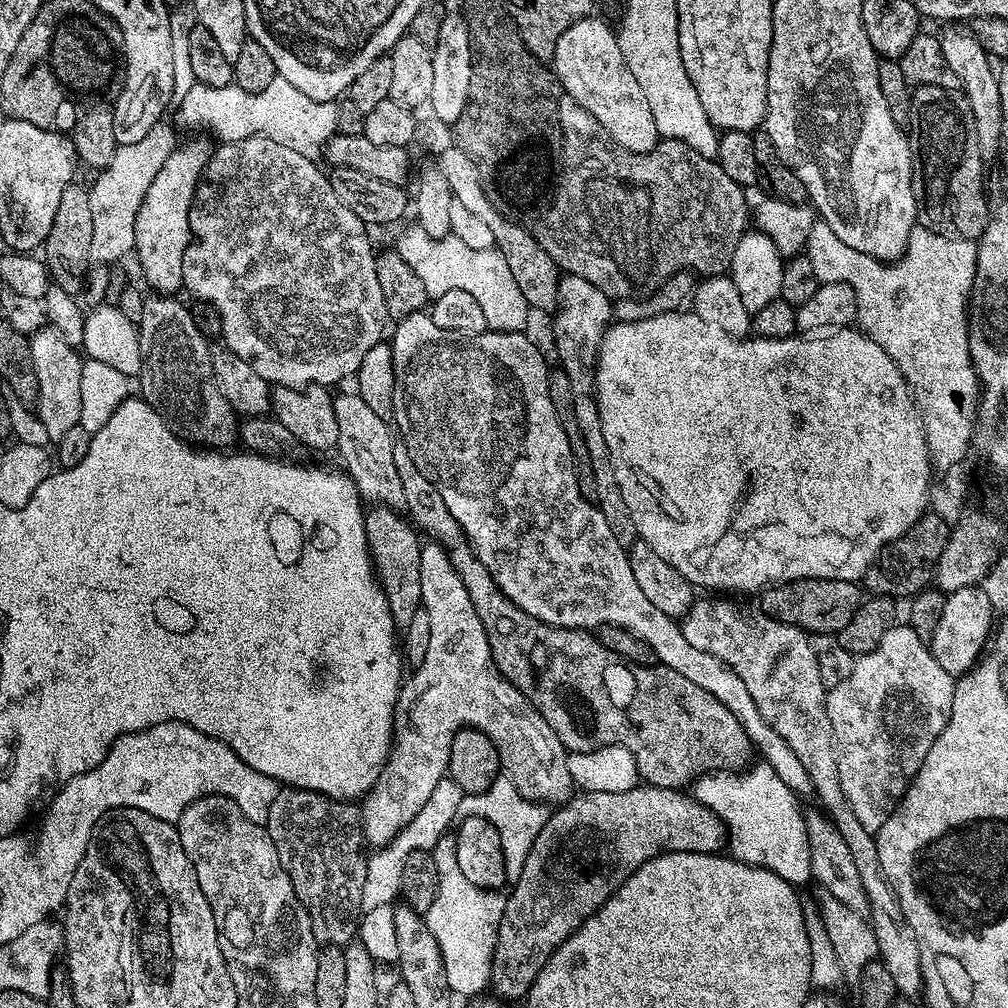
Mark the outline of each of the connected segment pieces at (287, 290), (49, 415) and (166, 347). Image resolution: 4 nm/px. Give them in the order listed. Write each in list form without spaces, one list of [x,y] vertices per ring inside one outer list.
[[[264,136],[221,143],[204,167],[204,174],[200,177],[190,210],[192,241],[188,243],[188,249],[182,258],[184,288],[192,291],[198,299],[216,307],[227,351],[238,354],[238,358],[247,362],[269,385],[281,388],[333,386],[332,384],[346,379],[347,376],[348,379],[355,377],[356,371],[362,366],[362,358],[366,358],[366,350],[385,339],[384,327],[389,327],[390,324],[386,298],[382,298],[382,286],[378,286],[377,253],[372,252],[372,244],[368,241],[369,229],[358,218],[358,214],[354,214],[354,210],[350,210],[350,206],[346,206],[346,202],[342,202],[338,194],[334,194],[334,186],[330,186],[325,169],[320,169],[320,166],[317,161],[290,150],[290,146],[282,146],[282,142]]]
[[[45,326],[40,331],[33,332],[30,341],[34,369],[38,374],[38,402],[34,406],[34,411],[45,424],[50,440],[58,442],[66,437],[71,427],[80,422],[82,356],[73,344],[66,342],[66,338],[62,338],[59,330],[51,326]]]
[[[152,294],[144,301],[140,319],[140,349],[142,350],[139,395],[167,422],[168,427],[181,440],[204,450],[228,450],[238,440],[238,416],[232,411],[230,402],[220,393],[216,376],[212,372],[212,348],[200,333],[196,320],[176,301],[176,298],[161,298]]]

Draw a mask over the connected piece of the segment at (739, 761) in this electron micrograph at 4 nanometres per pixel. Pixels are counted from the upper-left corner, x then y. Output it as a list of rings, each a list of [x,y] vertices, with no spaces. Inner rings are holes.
[[[398,450],[394,454],[394,466],[398,466],[398,474],[404,477],[402,502],[404,506],[408,506],[409,513],[407,512],[407,515],[411,517],[415,527],[429,541],[439,544],[440,547],[446,550],[446,554],[450,558],[454,570],[458,570],[458,578],[462,578],[462,586],[466,586],[466,594],[470,594],[470,602],[474,602],[474,610],[478,610],[478,618],[482,618],[482,626],[486,630],[486,638],[490,642],[490,650],[492,651],[492,657],[498,666],[498,670],[536,707],[538,714],[542,714],[542,718],[546,718],[546,722],[550,722],[550,730],[554,730],[554,734],[558,734],[558,738],[564,743],[564,747],[569,752],[593,752],[604,747],[606,744],[621,744],[623,748],[630,750],[630,754],[636,759],[637,777],[643,783],[653,784],[656,788],[683,789],[685,786],[691,785],[701,777],[709,774],[732,774],[737,770],[744,770],[749,767],[750,761],[748,759],[751,758],[752,752],[754,756],[752,739],[746,734],[742,722],[714,694],[710,694],[702,686],[696,686],[694,682],[690,682],[690,678],[682,678],[682,674],[678,674],[678,670],[668,668],[665,664],[659,662],[655,664],[629,664],[628,661],[623,660],[618,654],[606,650],[606,646],[602,646],[600,639],[593,635],[591,631],[583,628],[556,628],[553,624],[547,624],[523,612],[513,600],[507,600],[504,597],[502,590],[494,582],[490,570],[486,570],[486,566],[482,566],[482,562],[476,557],[476,551],[472,548],[472,543],[468,541],[468,535],[464,533],[460,523],[450,514],[450,510],[446,510],[446,502],[442,502],[442,494],[438,494],[438,490],[432,485],[430,478],[425,476],[423,471],[410,470],[410,461],[407,452]]]

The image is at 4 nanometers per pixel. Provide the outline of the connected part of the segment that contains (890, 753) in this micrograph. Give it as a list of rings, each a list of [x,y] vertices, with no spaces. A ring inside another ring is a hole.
[[[894,626],[882,638],[882,642],[878,642],[873,652],[867,652],[857,659],[854,670],[850,670],[850,678],[827,693],[828,717],[836,743],[838,778],[842,778],[842,790],[846,790],[850,807],[854,809],[858,822],[862,822],[862,830],[875,834],[906,794],[926,754],[930,754],[934,738],[942,734],[950,718],[955,689],[956,680],[946,674],[942,666],[938,666],[931,647],[920,640],[912,628]]]

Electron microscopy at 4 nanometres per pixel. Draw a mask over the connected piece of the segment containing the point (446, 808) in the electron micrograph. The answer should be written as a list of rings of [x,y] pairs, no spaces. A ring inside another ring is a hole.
[[[450,778],[440,780],[438,786],[434,786],[434,790],[430,793],[430,798],[426,798],[422,810],[418,810],[418,814],[396,835],[391,843],[385,848],[373,851],[367,857],[368,869],[366,870],[366,882],[362,886],[362,902],[360,903],[364,912],[374,910],[377,906],[392,904],[395,896],[401,895],[401,880],[407,858],[414,850],[431,852],[440,836],[449,835],[450,829],[457,823],[460,816],[458,802],[462,802],[465,794],[458,786],[458,782],[454,782]]]

